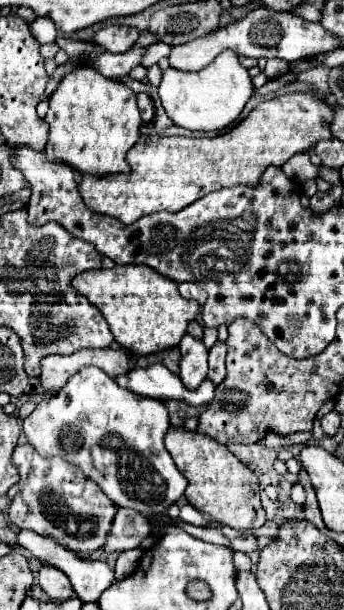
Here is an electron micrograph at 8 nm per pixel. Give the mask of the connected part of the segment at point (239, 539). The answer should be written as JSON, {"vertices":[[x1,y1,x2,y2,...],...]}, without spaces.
{"vertices":[[211,523,211,527,217,527,217,529,221,529,221,531,227,535,227,539,231,541,233,551,243,551,243,553,257,551,257,537,255,537,253,533,235,531,235,529,225,527,225,525,219,525,219,523]]}

